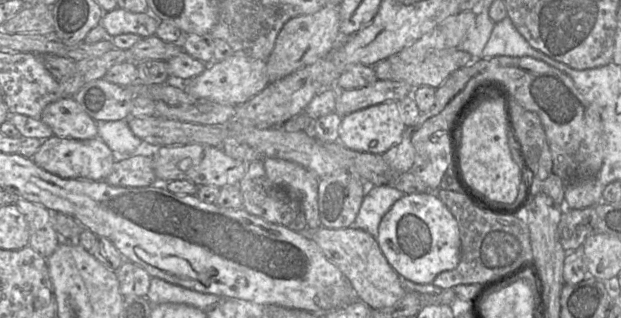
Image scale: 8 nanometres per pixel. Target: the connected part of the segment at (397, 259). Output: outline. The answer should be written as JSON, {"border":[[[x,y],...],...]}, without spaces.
{"border":[[[436,192],[404,194],[383,216],[378,228],[378,245],[399,277],[416,284],[431,284],[441,272],[455,269],[460,262],[460,234],[456,219]]]}

